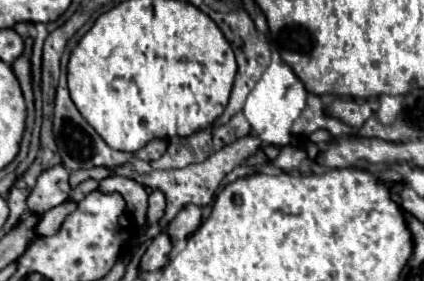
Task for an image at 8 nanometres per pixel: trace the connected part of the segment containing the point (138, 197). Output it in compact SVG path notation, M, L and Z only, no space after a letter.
M107 177L99 183L99 189L115 189L117 193L123 195L123 199L127 201L127 209L133 215L135 223L139 227L145 225L145 213L147 213L147 191L141 183L127 179L127 177Z

